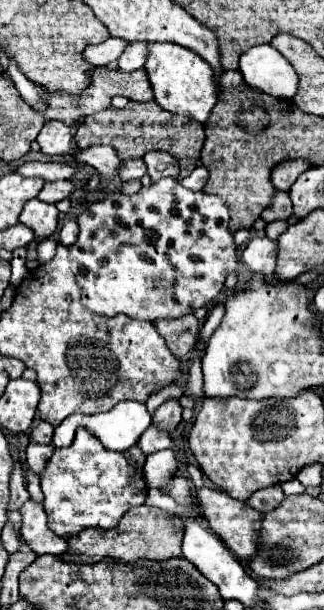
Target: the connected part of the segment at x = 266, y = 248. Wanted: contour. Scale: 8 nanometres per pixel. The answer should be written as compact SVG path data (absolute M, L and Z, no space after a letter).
M253 237L241 253L241 261L253 273L271 273L269 269L275 265L275 241L267 237Z

